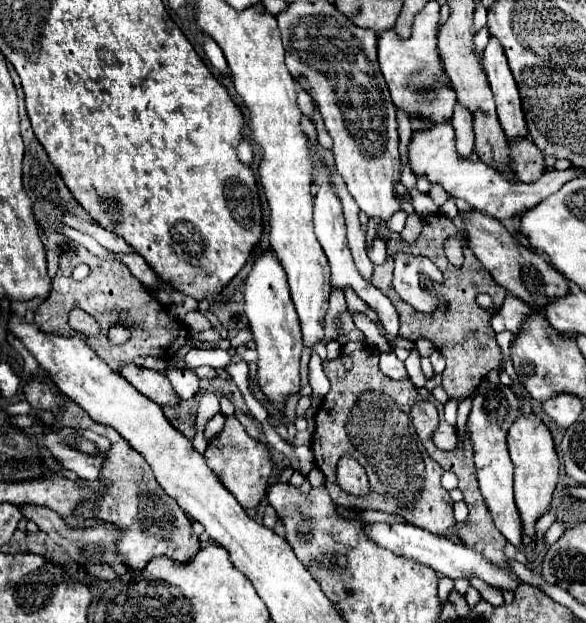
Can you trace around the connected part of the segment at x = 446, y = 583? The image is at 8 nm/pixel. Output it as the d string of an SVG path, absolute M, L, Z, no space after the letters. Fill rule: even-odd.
M442 577L439 579L438 596L441 602L441 607L444 606L444 603L446 602L447 597L449 593L452 591L453 587L454 587L454 580L447 577Z

